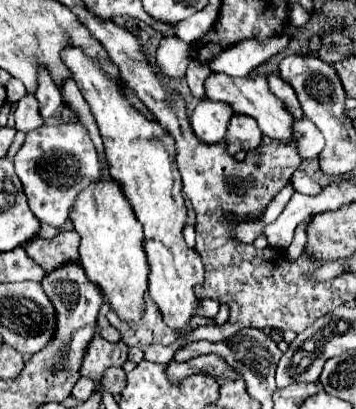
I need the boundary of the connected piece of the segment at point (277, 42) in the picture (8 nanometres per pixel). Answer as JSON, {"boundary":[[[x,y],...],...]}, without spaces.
{"boundary":[[[291,26],[279,34],[277,38],[269,40],[267,44],[261,44],[257,40],[243,40],[225,52],[221,52],[213,62],[209,62],[209,68],[213,72],[223,72],[227,76],[249,76],[257,66],[271,60],[275,54],[279,54],[287,44],[291,36]]]}

